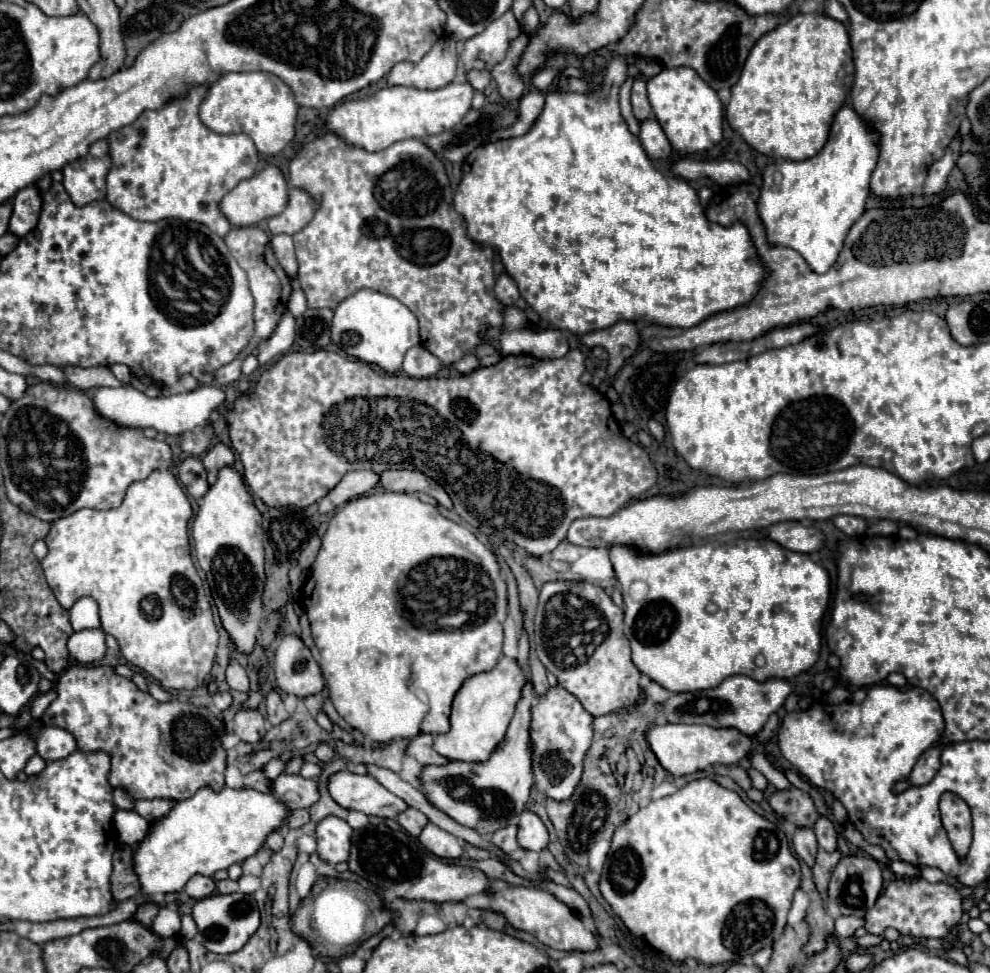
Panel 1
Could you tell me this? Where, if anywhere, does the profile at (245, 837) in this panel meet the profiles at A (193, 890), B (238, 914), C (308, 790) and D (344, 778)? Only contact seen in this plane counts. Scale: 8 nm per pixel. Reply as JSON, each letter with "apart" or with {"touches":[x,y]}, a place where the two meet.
{"A":{"touches":[192,876]},"B":"apart","C":{"touches":[282,801]},"D":"apart"}

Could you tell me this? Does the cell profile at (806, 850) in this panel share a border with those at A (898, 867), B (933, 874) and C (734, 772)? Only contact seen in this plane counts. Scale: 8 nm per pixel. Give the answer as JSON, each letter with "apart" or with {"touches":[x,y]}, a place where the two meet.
{"A":"apart","B":"apart","C":"apart"}

